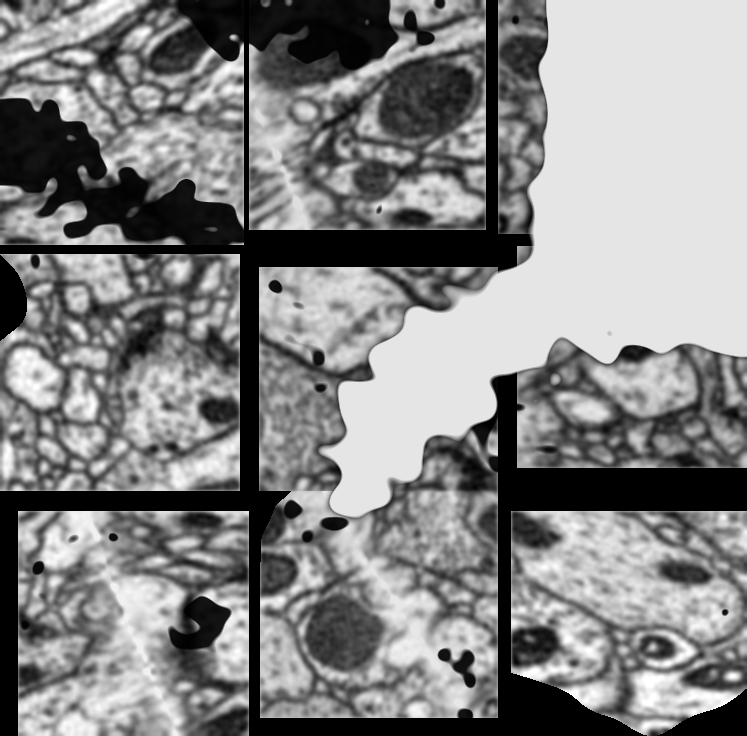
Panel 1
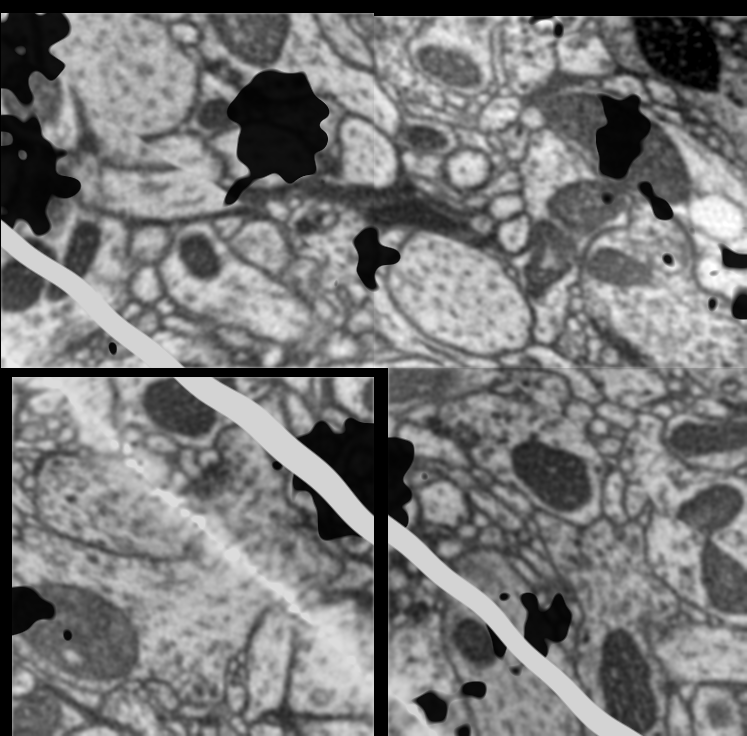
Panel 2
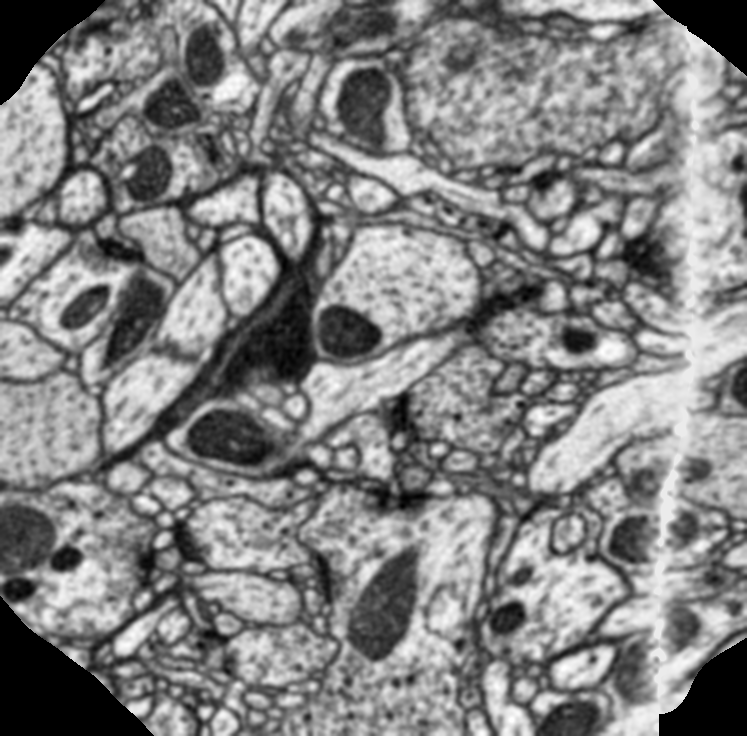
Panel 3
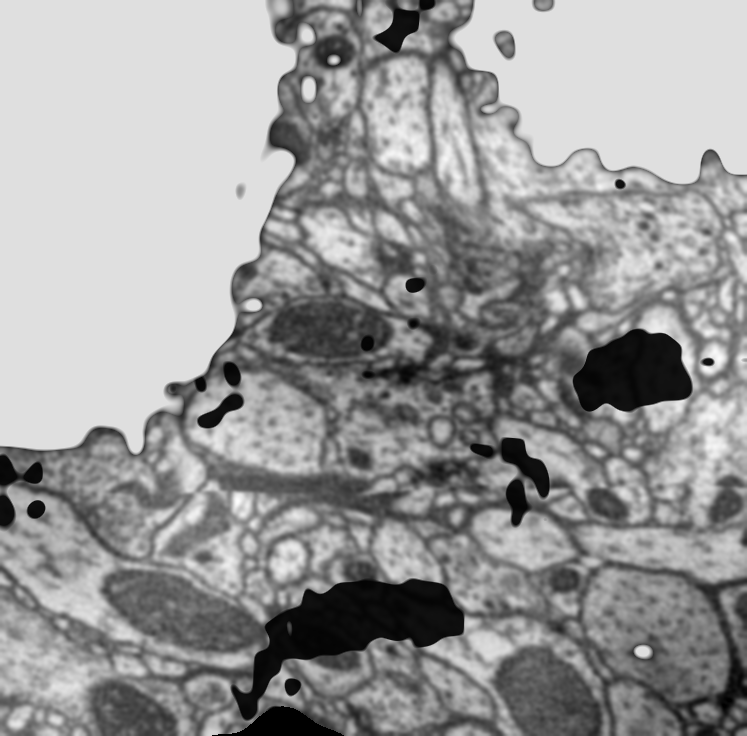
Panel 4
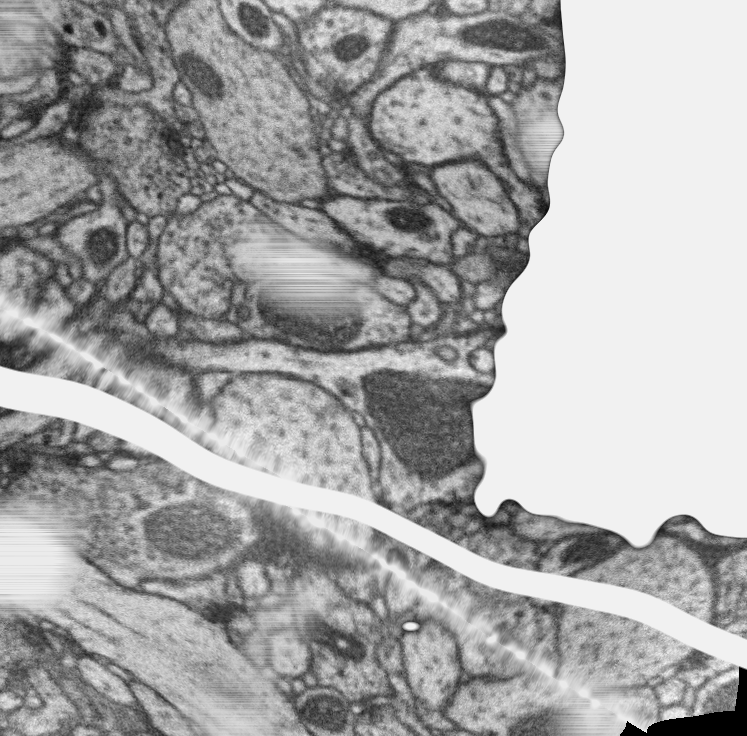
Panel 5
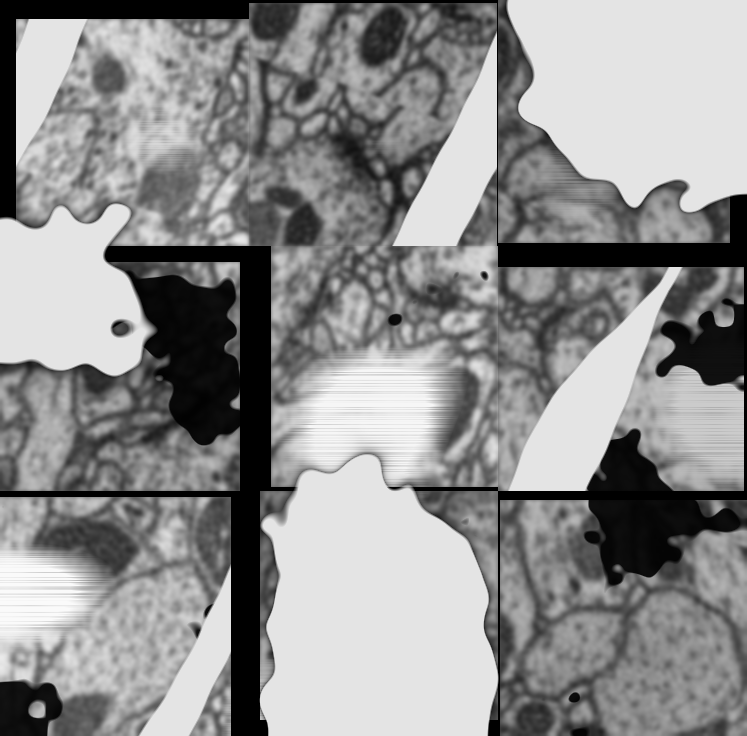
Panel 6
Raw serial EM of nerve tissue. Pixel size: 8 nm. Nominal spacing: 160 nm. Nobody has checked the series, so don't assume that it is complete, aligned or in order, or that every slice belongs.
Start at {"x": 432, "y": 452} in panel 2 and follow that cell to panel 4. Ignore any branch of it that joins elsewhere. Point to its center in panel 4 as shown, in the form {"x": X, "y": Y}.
{"x": 353, "y": 288}

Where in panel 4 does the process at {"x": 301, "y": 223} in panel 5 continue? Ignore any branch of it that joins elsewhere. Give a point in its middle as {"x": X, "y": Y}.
{"x": 289, "y": 231}

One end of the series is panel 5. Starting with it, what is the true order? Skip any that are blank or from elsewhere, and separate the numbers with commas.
5, 1, 4, 2, 6, 3

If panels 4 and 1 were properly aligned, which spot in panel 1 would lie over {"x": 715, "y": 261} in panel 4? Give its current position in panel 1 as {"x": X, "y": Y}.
{"x": 115, "y": 382}

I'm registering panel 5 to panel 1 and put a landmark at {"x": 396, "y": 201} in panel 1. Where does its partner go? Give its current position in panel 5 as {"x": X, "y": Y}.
{"x": 387, "y": 238}

